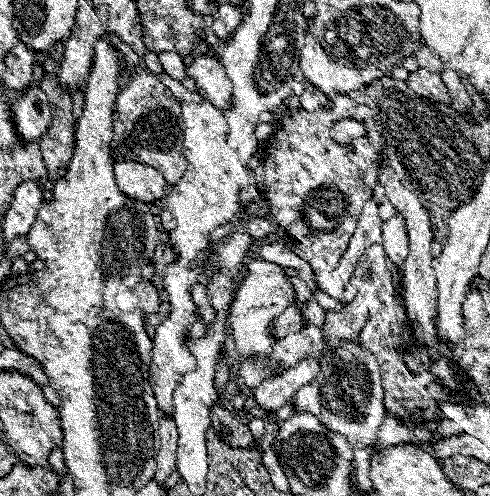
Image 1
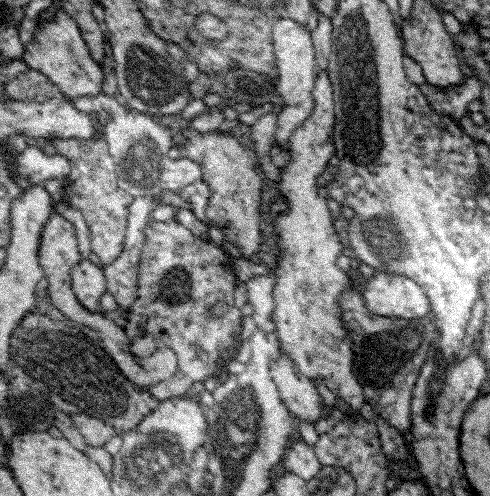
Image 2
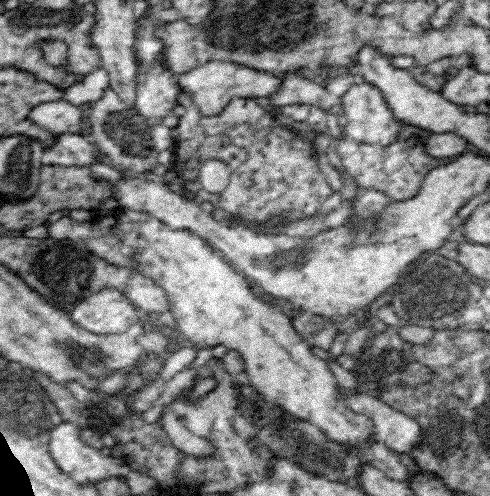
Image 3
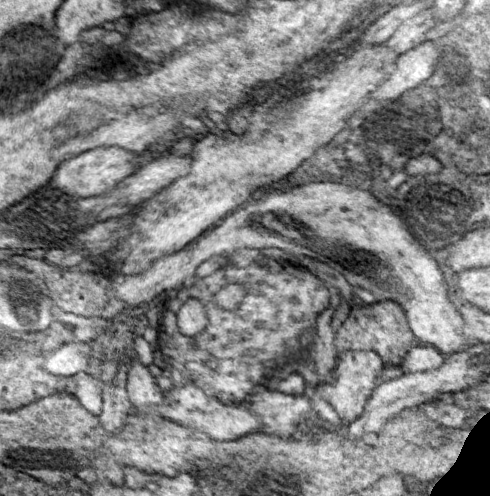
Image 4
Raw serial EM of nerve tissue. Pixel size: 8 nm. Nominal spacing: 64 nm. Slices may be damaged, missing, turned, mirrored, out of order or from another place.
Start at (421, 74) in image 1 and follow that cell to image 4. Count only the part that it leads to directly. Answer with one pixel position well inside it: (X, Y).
(177, 491)

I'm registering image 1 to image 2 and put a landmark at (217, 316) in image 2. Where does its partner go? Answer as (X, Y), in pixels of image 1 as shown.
(287, 170)

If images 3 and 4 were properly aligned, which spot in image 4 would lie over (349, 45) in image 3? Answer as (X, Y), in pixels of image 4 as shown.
(335, 460)

